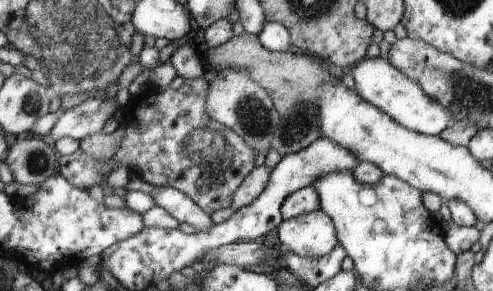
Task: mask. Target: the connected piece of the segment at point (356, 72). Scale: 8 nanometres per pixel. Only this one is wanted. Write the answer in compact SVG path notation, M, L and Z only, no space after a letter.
M379 56L362 59L352 67L357 93L364 100L386 112L396 122L407 127L408 130L438 137L443 130L452 126L456 121L455 115L451 113L451 110L448 110L447 106L441 105L440 101L432 98L419 83L392 66L387 58Z

